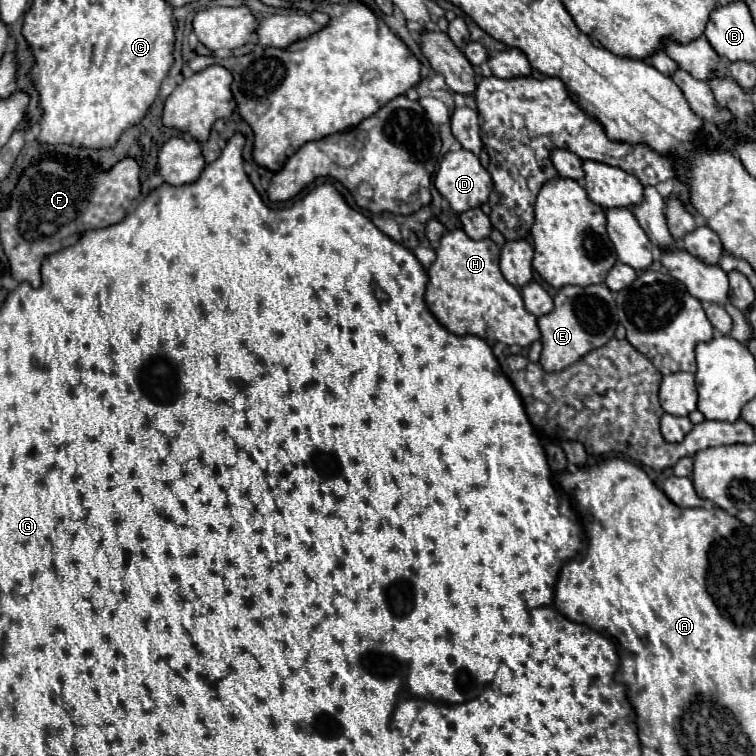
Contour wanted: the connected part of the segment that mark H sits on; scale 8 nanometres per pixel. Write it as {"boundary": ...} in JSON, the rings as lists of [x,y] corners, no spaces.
{"boundary":[[[454,229],[442,235],[440,247],[436,249],[436,261],[428,269],[428,287],[426,287],[426,305],[430,313],[438,319],[442,327],[446,327],[454,335],[476,335],[486,341],[500,341],[504,345],[520,345],[530,347],[530,343],[540,339],[540,331],[536,325],[536,317],[524,309],[520,291],[510,285],[498,267],[500,249],[492,239],[472,241],[462,229]]]}

